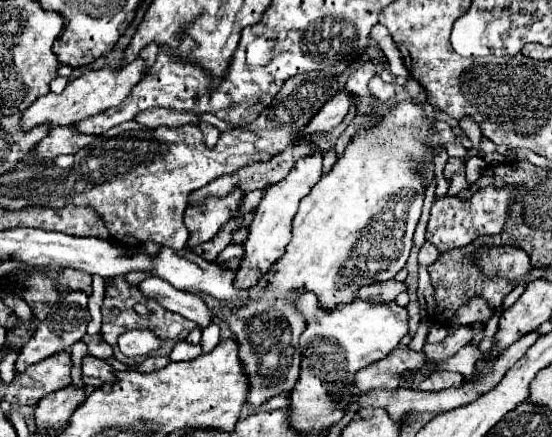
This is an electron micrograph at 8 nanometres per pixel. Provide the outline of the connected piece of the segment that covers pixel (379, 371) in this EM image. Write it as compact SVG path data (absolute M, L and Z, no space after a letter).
M399 343L385 359L357 371L353 387L359 391L395 389L401 385L401 375L411 369L425 369L425 355Z

